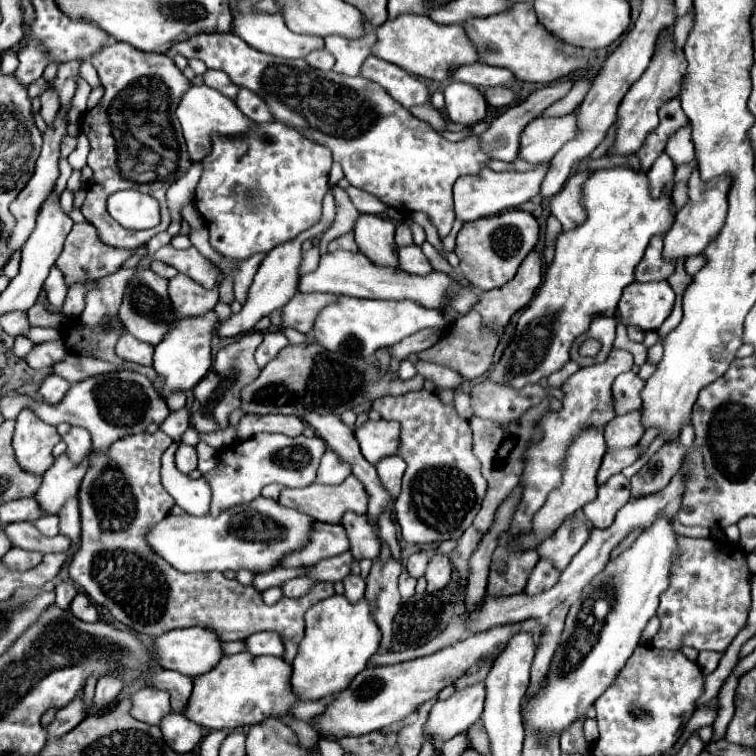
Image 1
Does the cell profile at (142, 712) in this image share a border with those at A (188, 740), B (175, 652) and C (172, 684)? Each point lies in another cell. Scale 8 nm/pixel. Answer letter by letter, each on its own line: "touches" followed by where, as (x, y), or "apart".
A: touches (164, 716)
B: apart
C: touches (165, 691)

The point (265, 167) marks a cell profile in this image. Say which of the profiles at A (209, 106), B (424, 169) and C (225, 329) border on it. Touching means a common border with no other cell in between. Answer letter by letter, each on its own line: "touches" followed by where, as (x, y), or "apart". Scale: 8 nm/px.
A: touches (223, 136)
B: touches (306, 137)
C: touches (293, 238)

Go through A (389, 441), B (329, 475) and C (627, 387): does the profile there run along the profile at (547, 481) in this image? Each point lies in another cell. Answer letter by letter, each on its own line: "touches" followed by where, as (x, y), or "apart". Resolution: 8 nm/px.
A: apart
B: apart
C: touches (611, 390)

